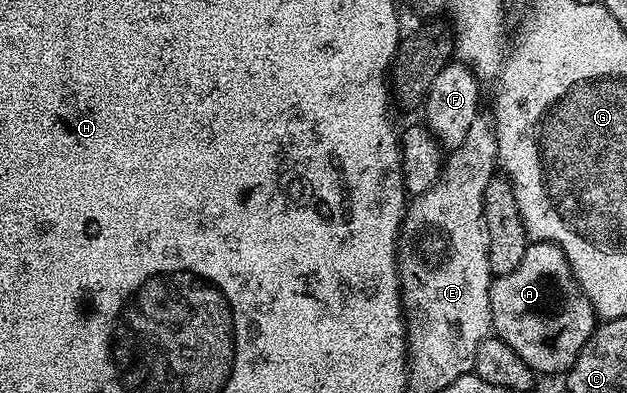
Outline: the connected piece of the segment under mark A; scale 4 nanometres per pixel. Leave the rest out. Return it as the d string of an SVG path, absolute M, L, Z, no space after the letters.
M533 241L518 268L493 281L490 308L495 337L510 344L510 348L514 348L540 376L567 375L574 360L578 360L578 352L582 352L598 325L596 307L577 284L562 248L552 242Z

